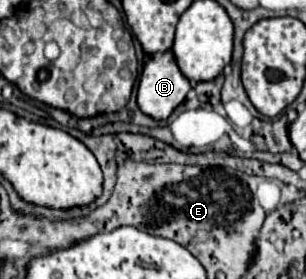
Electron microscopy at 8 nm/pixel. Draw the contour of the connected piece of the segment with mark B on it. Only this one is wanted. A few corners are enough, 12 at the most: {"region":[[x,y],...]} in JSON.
{"region":[[164,51],[144,63],[138,107],[168,119],[192,85]]}

